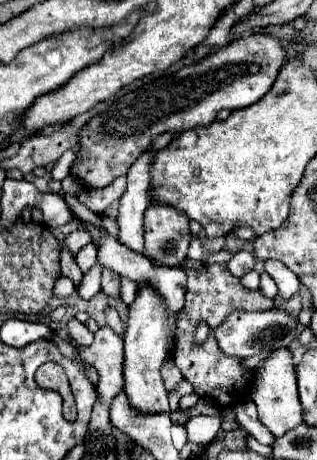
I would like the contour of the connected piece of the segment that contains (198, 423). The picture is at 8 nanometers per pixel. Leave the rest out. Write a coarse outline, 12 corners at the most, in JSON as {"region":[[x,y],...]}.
{"region":[[196,416],[186,424],[188,440],[208,444],[220,416]]}

